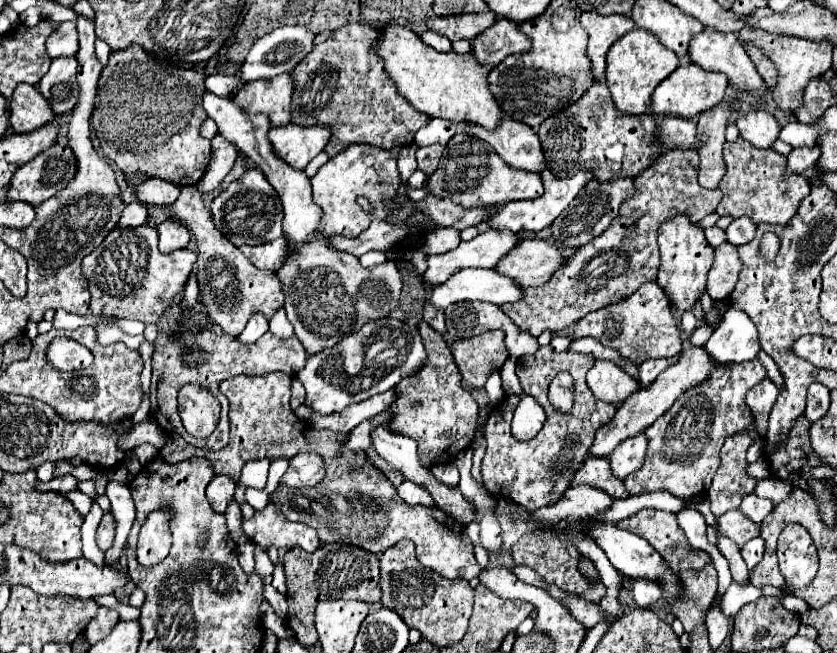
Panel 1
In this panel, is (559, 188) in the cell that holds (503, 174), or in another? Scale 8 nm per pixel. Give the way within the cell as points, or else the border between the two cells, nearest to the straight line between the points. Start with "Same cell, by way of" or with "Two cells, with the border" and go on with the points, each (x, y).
Two cells, with the border (492, 207), (510, 203), (511, 201), (531, 200), (541, 197), (544, 193), (543, 175)

